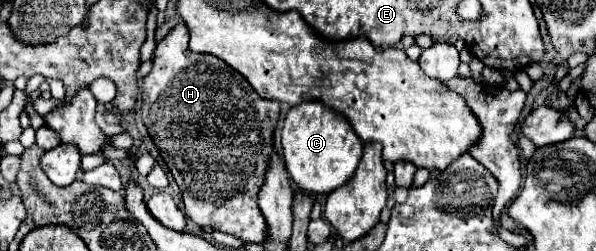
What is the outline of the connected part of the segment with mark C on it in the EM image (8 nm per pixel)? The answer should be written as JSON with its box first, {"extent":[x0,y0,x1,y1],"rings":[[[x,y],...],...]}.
{"extent":[281,101,363,193],"rings":[[[305,101],[289,109],[281,131],[281,147],[291,181],[295,181],[297,187],[307,193],[331,193],[335,187],[347,183],[363,153],[363,141],[357,137],[357,133],[353,133],[349,121],[345,121],[345,117],[341,117],[337,111],[321,105],[321,101]]]}

